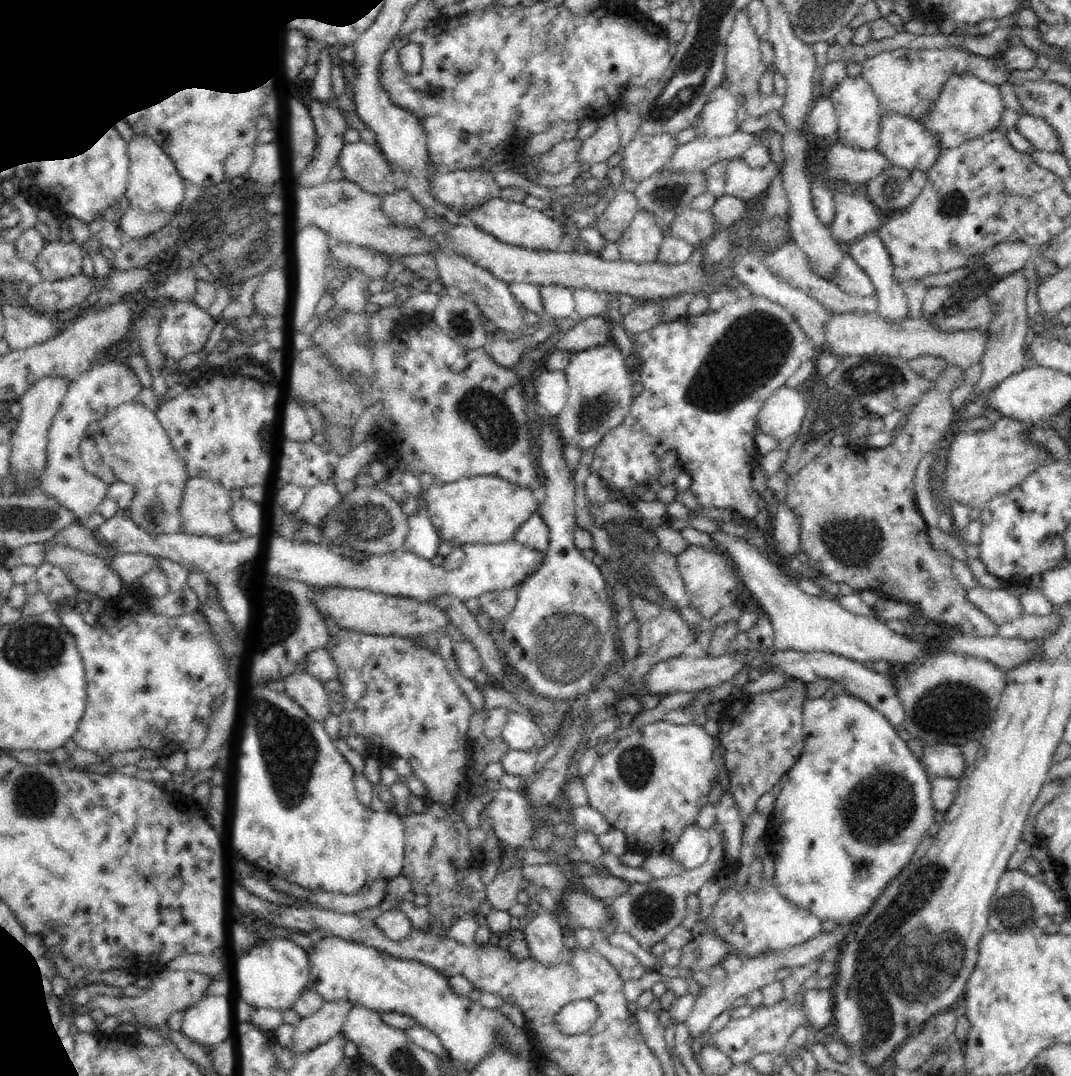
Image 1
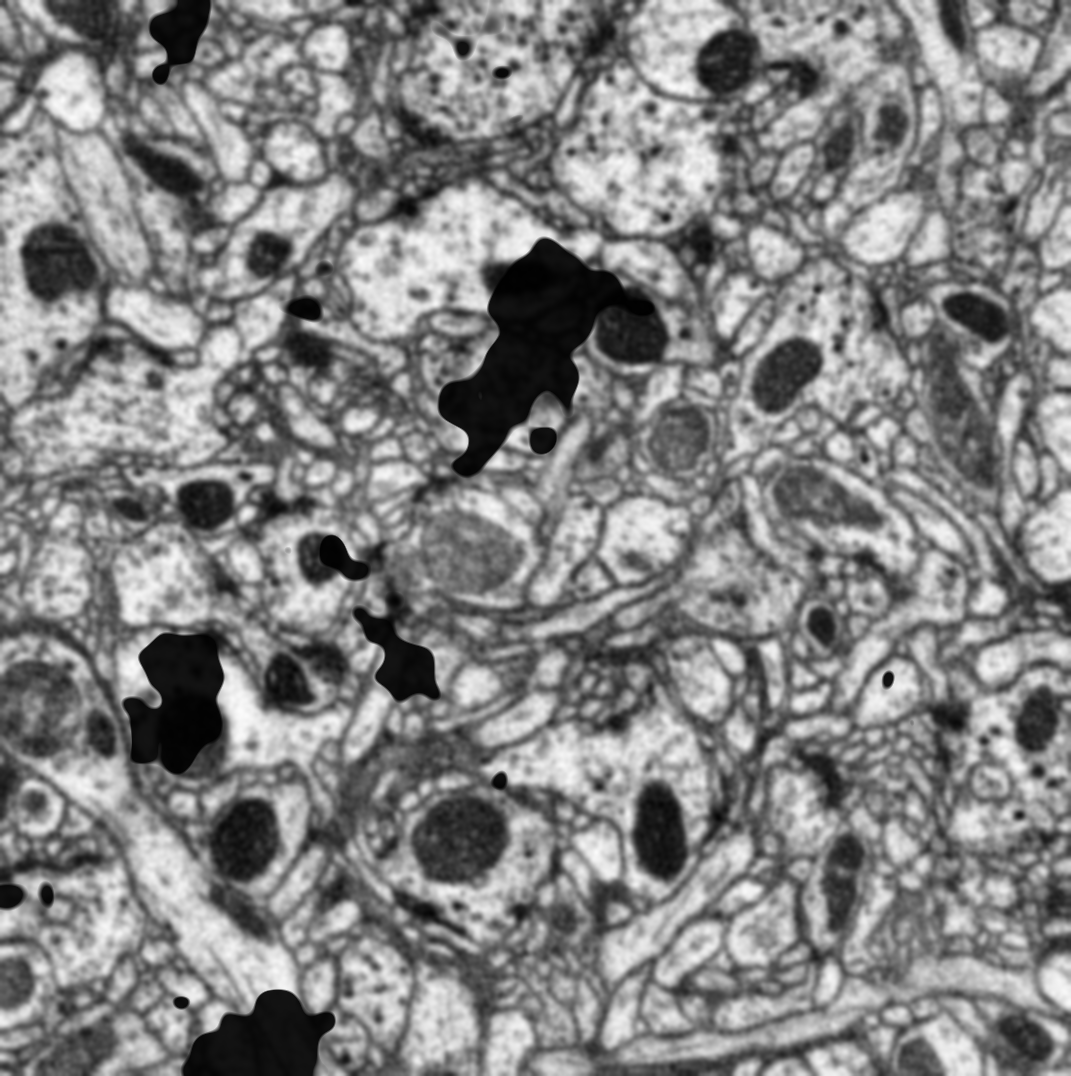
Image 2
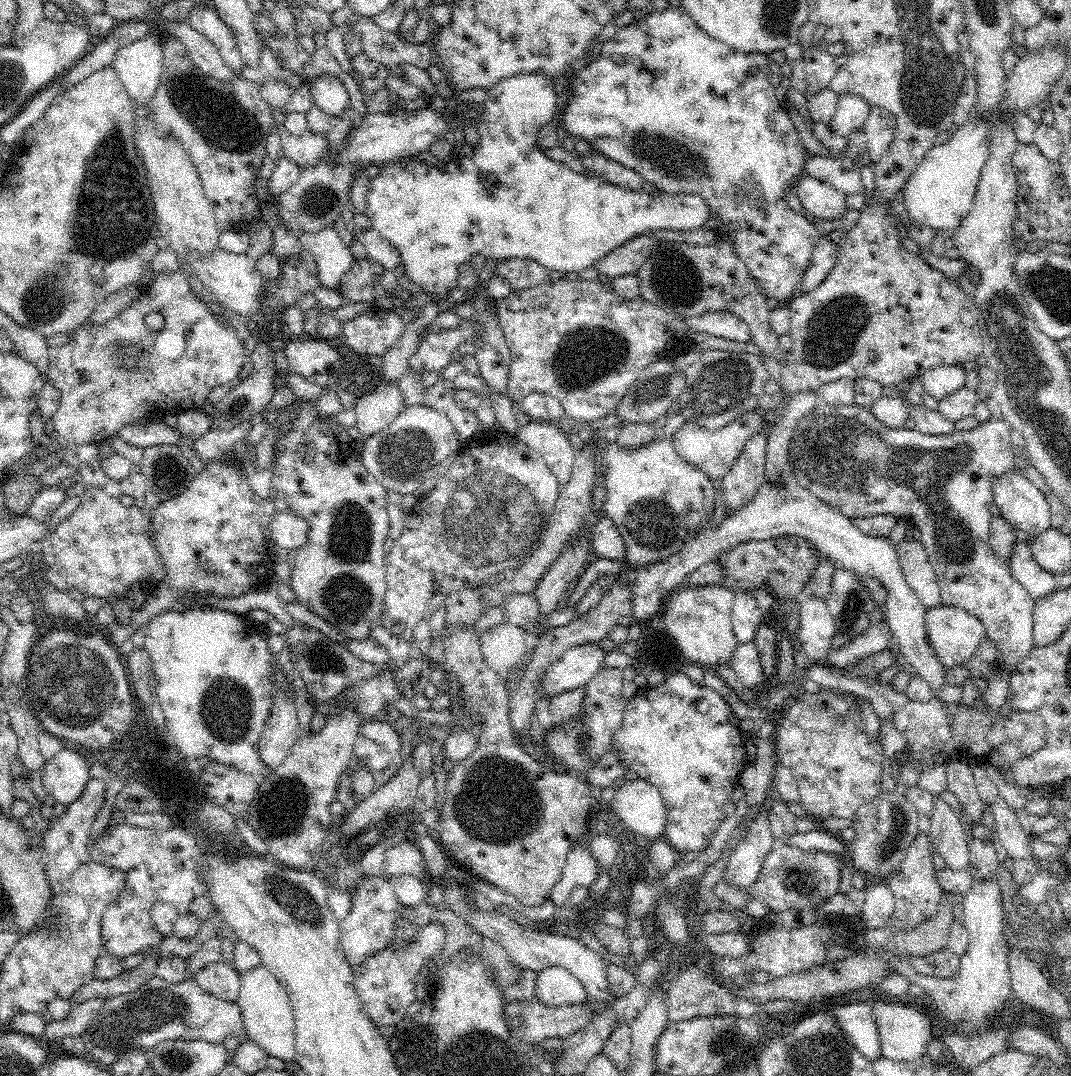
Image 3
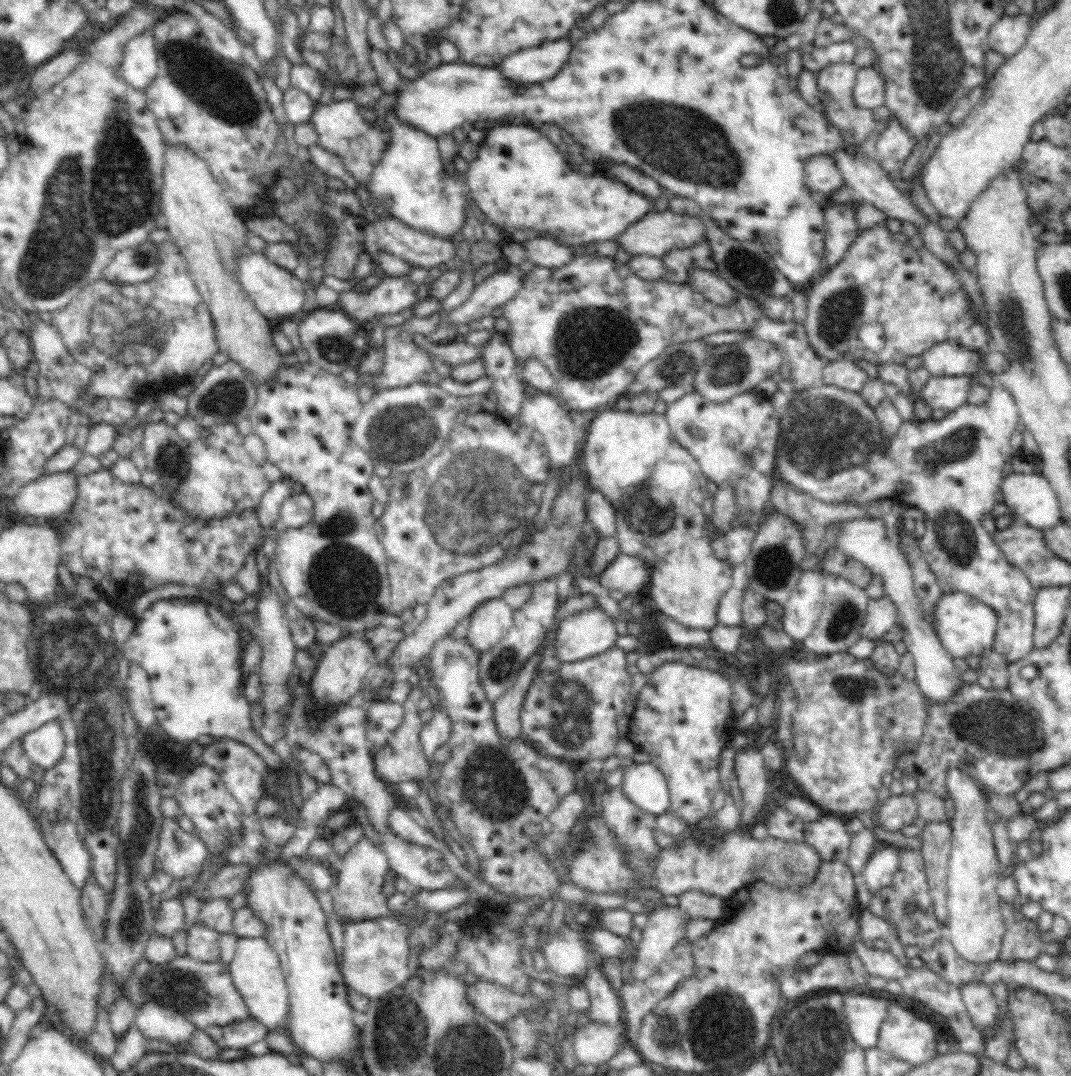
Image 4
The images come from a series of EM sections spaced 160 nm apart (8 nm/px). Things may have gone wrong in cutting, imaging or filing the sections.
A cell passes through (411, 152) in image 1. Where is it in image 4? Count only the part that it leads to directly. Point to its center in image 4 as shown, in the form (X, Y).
(1051, 604)

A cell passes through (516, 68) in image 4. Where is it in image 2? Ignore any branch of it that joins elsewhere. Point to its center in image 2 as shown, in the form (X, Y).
(467, 249)

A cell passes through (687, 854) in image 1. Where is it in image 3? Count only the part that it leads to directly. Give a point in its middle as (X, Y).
(290, 531)

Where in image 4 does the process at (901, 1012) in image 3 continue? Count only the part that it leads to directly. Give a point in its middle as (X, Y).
(910, 1039)

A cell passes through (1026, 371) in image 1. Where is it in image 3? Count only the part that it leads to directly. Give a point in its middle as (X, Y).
(555, 987)

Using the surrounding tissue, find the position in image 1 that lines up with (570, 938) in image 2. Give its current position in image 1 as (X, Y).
(867, 386)

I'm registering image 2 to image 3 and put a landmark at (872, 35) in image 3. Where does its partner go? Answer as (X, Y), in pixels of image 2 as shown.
(834, 72)

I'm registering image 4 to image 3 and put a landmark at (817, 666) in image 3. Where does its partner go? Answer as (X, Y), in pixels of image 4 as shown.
(810, 651)

